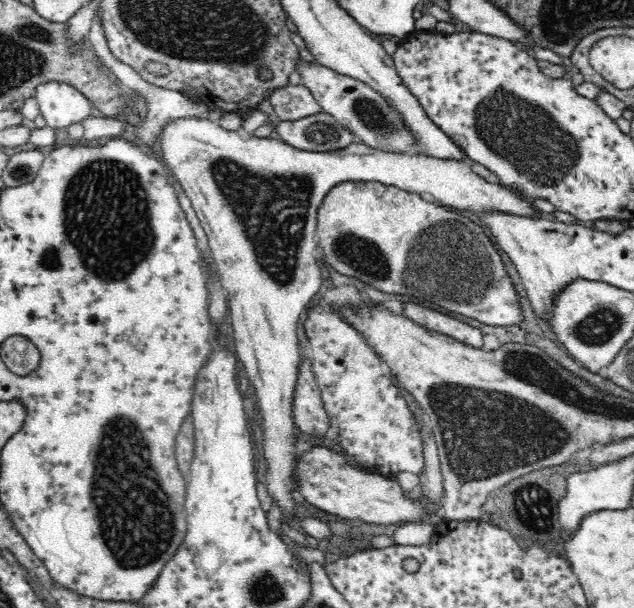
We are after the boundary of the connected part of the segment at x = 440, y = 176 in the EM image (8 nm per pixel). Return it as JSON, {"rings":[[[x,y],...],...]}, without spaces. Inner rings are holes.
{"rings":[[[181,116],[179,119],[171,119],[169,123],[163,124],[163,131],[161,135],[157,137],[157,146],[159,146],[159,154],[163,158],[164,165],[170,172],[175,180],[179,183],[179,188],[183,191],[183,194],[189,198],[192,208],[195,210],[196,216],[200,221],[201,227],[205,230],[208,246],[211,249],[211,256],[214,263],[217,266],[217,277],[221,280],[221,285],[226,291],[226,297],[228,298],[228,312],[229,312],[229,329],[231,341],[233,344],[233,350],[236,357],[239,357],[245,365],[245,369],[249,376],[249,382],[255,387],[257,393],[257,404],[261,406],[261,414],[263,414],[263,435],[264,435],[264,450],[267,459],[267,465],[269,473],[265,481],[266,489],[269,494],[277,501],[280,501],[280,506],[283,511],[283,518],[289,524],[292,524],[291,517],[297,517],[293,515],[293,498],[291,493],[294,491],[294,479],[292,476],[294,468],[294,460],[296,458],[295,450],[293,450],[293,441],[297,438],[294,429],[297,428],[292,417],[292,400],[295,395],[295,382],[297,379],[298,367],[301,361],[301,353],[299,353],[299,345],[297,344],[297,323],[303,320],[304,315],[307,313],[305,305],[309,303],[309,299],[317,293],[321,286],[323,275],[321,273],[320,262],[315,259],[315,250],[317,249],[318,241],[316,239],[317,231],[317,217],[318,209],[323,199],[327,196],[336,186],[339,186],[344,182],[378,182],[387,186],[394,186],[398,189],[409,191],[410,193],[417,193],[423,196],[430,202],[433,201],[441,206],[449,206],[451,209],[461,211],[471,211],[478,216],[491,215],[491,213],[502,213],[503,215],[514,215],[515,217],[526,217],[527,219],[539,219],[541,214],[538,213],[533,205],[532,200],[520,196],[512,189],[509,189],[501,184],[495,185],[495,183],[489,183],[485,179],[479,176],[477,173],[471,170],[470,165],[465,163],[455,162],[454,160],[434,159],[425,155],[416,155],[415,153],[390,153],[389,151],[382,151],[381,149],[374,149],[373,147],[367,147],[363,143],[357,143],[349,145],[349,147],[336,151],[329,152],[317,152],[317,151],[302,151],[295,147],[289,146],[288,143],[281,141],[280,139],[271,139],[271,137],[241,137],[238,131],[230,131],[221,127],[217,121],[195,116]]]}

